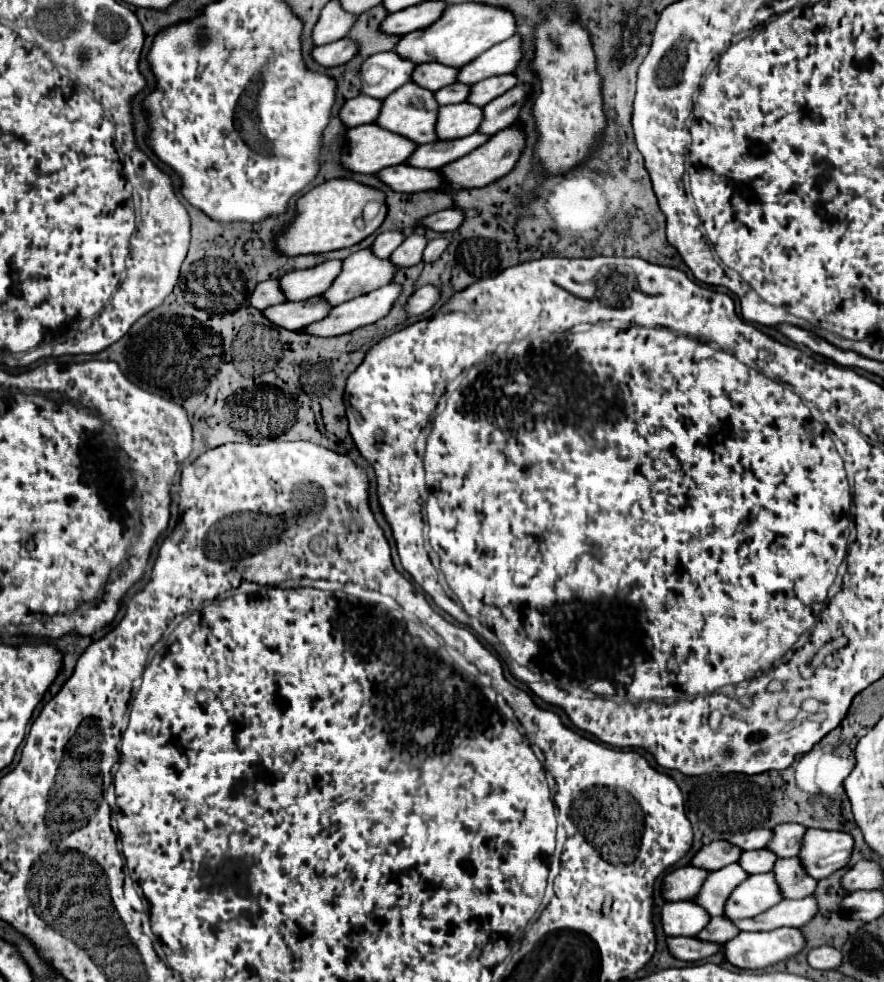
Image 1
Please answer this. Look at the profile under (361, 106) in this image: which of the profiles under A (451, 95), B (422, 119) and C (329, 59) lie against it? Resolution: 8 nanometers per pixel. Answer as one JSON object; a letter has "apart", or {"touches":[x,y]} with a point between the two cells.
{"A":"apart","B":{"touches":[380,112]},"C":"apart"}

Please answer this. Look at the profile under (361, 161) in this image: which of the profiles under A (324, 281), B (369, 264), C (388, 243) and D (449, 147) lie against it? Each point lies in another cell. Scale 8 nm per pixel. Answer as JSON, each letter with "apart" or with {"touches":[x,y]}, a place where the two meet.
{"A":"apart","B":"apart","C":"apart","D":{"touches":[412,154]}}

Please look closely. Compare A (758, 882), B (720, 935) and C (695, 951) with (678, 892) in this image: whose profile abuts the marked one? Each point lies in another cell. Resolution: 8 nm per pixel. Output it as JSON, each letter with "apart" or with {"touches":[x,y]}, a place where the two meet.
{"A":"apart","B":"apart","C":"apart"}

